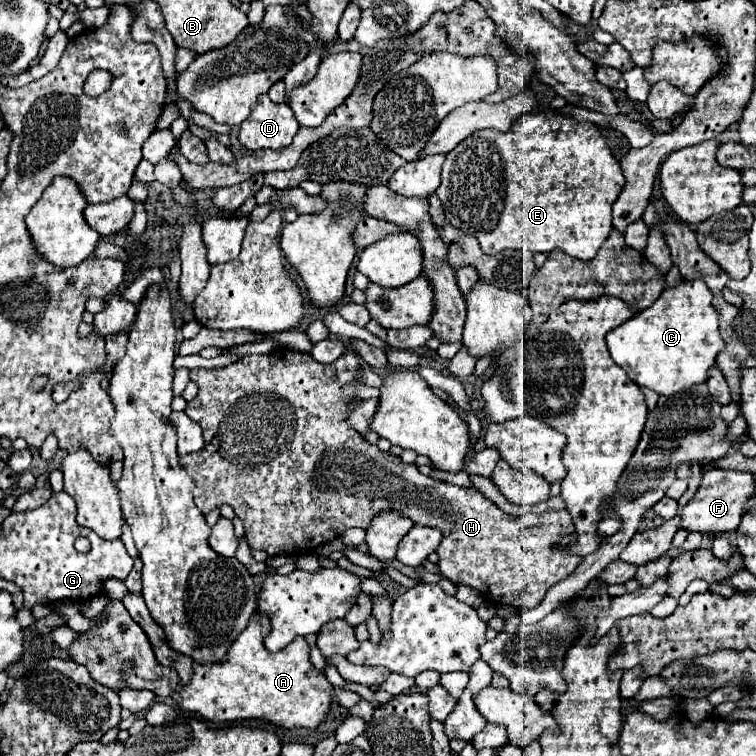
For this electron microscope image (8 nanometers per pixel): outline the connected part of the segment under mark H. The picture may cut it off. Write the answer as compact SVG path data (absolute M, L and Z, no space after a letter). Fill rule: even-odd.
M278 347L274 349L272 353L268 355L250 355L250 357L242 357L238 359L236 363L228 365L228 367L216 367L216 369L192 369L190 371L190 381L194 381L198 385L198 395L196 399L192 399L184 413L194 419L200 427L202 427L202 433L204 433L204 449L196 451L196 453L188 453L184 457L180 457L180 465L188 471L188 475L194 479L196 487L194 487L194 503L196 507L202 511L202 515L208 515L212 509L218 509L222 505L230 505L234 509L234 513L242 519L244 527L246 527L246 539L248 539L248 545L252 549L262 549L266 551L270 557L274 555L294 555L296 551L300 549L318 549L320 545L340 537L346 529L350 527L362 527L362 529L368 529L370 527L370 521L376 517L376 513L380 511L398 511L400 515L412 519L416 525L426 525L426 527L438 527L442 531L442 543L438 545L436 553L440 557L438 561L438 567L442 571L442 575L450 581L458 581L462 585L468 585L472 589L476 589L478 593L486 595L486 599L494 605L514 605L518 609L522 607L536 607L546 591L556 585L560 579L568 577L580 563L582 563L582 555L570 555L570 553L562 553L558 547L562 547L562 543L568 545L572 543L572 539L576 539L576 533L574 533L574 525L572 525L572 517L568 515L568 511L550 511L550 513L528 513L528 515L520 515L520 517L514 517L514 515L508 515L504 513L498 505L494 505L490 499L486 499L480 491L476 489L464 489L464 487L458 487L458 485L452 485L452 483L444 483L444 481L436 481L432 477L426 477L422 475L414 465L408 465L404 463L400 457L394 457L392 453L384 453L380 451L376 445L368 443L358 431L354 431L348 423L346 423L346 417L348 413L352 411L352 405L358 403L360 399L356 397L346 397L342 393L342 387L348 385L350 381L358 381L358 373L362 369L362 359L352 353L352 351L346 351L342 353L334 363L318 363L310 353L300 353L300 351L292 351L292 349L286 349L286 347Z

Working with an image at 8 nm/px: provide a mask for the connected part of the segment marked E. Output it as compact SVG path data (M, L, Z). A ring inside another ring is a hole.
M552 111L528 113L506 133L496 129L472 133L446 155L442 185L436 195L444 205L448 223L466 235L474 235L486 255L496 255L504 249L530 253L562 249L576 259L590 261L612 231L612 205L624 183L620 163L614 159L602 129L596 123L576 121Z

